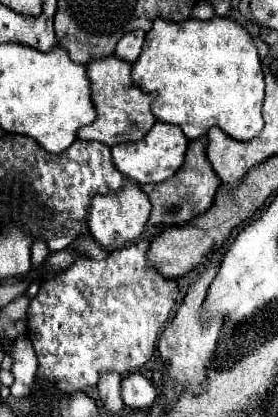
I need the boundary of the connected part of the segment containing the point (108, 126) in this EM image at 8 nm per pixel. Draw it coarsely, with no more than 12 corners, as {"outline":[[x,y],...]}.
{"outline":[[115,55],[89,61],[97,117],[77,137],[109,147],[143,139],[153,95]]}

